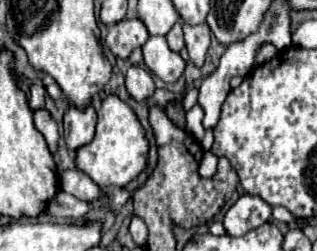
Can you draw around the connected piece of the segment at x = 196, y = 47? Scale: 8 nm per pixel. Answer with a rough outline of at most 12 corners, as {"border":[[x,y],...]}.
{"border":[[206,24],[184,26],[190,60],[202,66],[210,46],[210,28]]}

